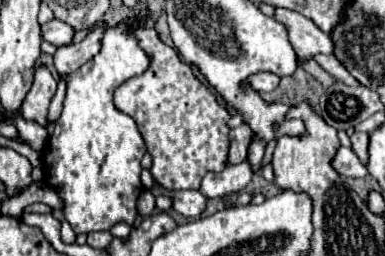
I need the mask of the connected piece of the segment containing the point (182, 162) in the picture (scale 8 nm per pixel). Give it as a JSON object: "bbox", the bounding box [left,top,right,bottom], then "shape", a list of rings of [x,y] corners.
{"bbox":[114,24,230,190],"shape":[[[152,24],[146,26],[138,26],[134,28],[134,32],[130,32],[138,44],[142,46],[142,50],[150,56],[150,66],[142,76],[134,76],[130,80],[126,80],[126,84],[120,84],[118,90],[114,92],[114,106],[132,116],[138,124],[138,130],[146,142],[148,152],[152,154],[152,176],[156,180],[156,184],[168,188],[168,190],[198,190],[200,188],[200,180],[204,178],[206,172],[220,172],[226,166],[226,156],[228,156],[228,120],[230,114],[224,108],[224,104],[218,102],[216,94],[212,94],[212,90],[208,86],[204,86],[194,72],[190,70],[190,66],[186,62],[182,62],[176,54],[174,48],[166,46],[160,38],[158,32],[154,30]]]}

